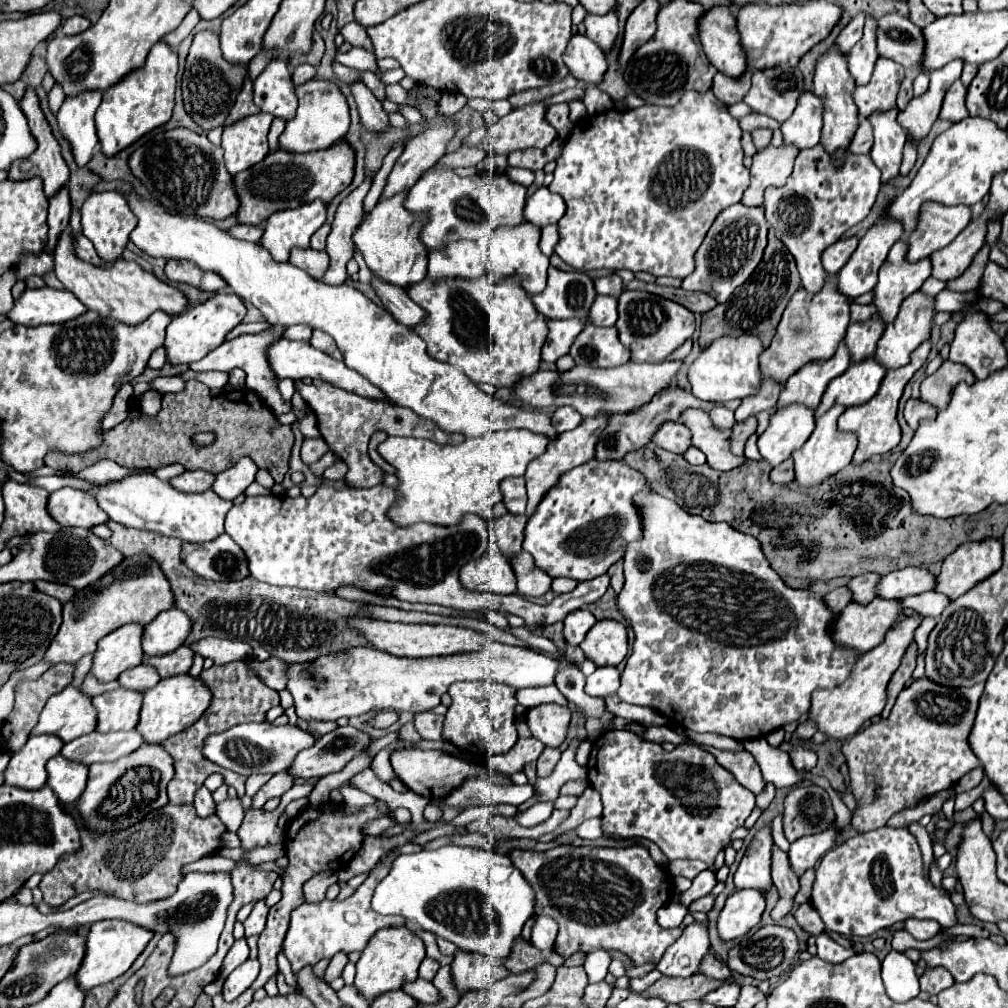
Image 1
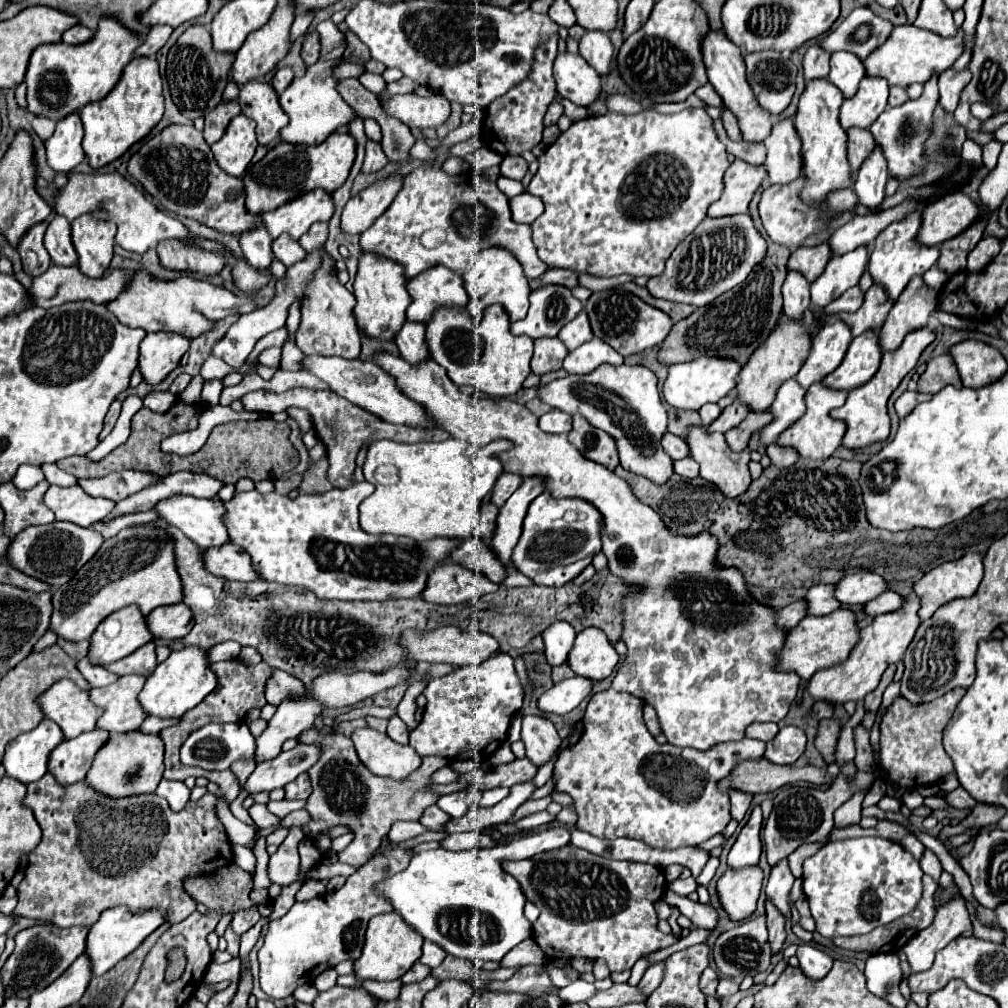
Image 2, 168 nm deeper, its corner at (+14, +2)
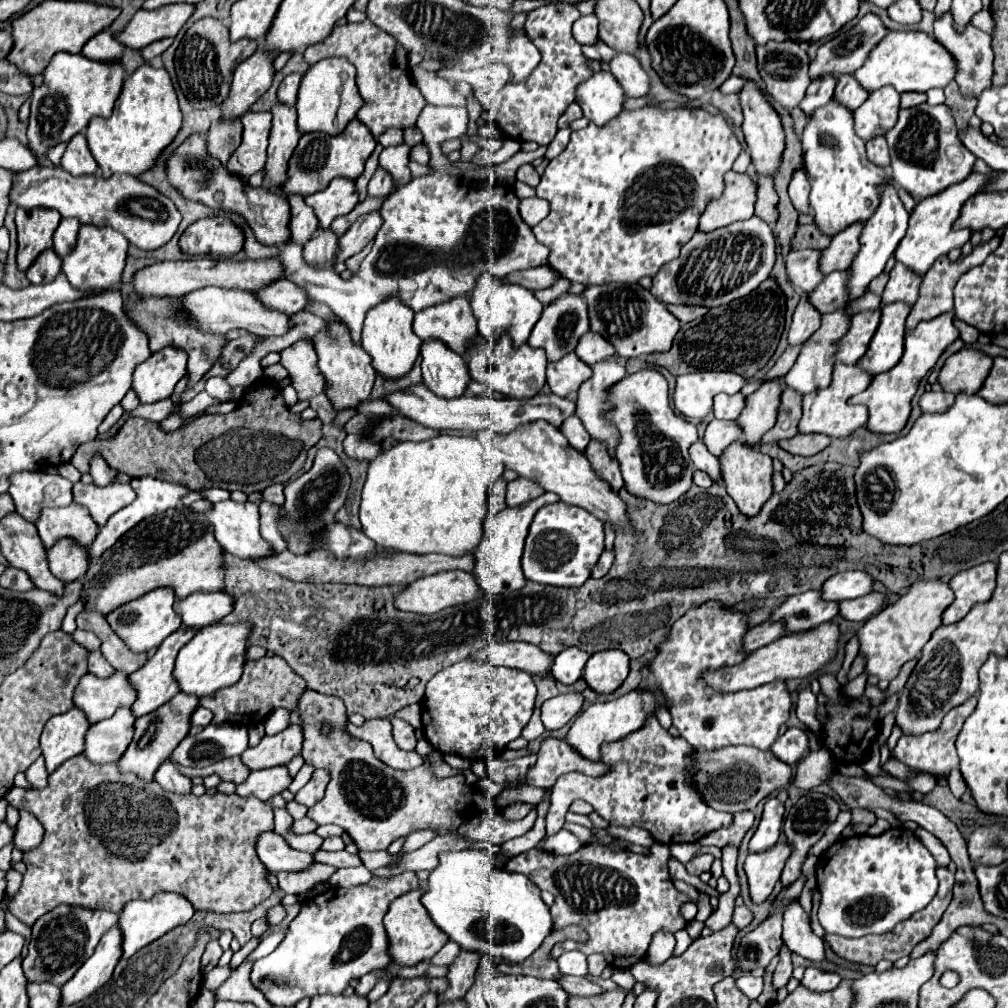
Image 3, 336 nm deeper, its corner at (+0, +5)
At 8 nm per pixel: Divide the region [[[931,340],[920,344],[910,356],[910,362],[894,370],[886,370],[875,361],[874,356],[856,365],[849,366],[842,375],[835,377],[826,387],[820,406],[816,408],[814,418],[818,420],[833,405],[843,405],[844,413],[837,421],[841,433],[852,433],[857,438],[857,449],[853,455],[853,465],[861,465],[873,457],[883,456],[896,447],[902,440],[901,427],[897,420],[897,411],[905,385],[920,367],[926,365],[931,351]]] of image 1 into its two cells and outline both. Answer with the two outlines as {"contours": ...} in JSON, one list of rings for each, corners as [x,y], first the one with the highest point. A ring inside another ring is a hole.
{"contours":[[[[926,340],[920,344],[910,356],[910,362],[906,365],[898,367],[898,369],[887,370],[886,376],[876,396],[872,397],[872,400],[867,401],[864,405],[859,407],[845,408],[844,413],[840,415],[837,421],[838,429],[841,433],[852,433],[857,438],[857,449],[853,455],[853,465],[861,465],[865,461],[873,457],[883,456],[889,454],[889,452],[896,447],[900,440],[902,440],[901,427],[897,420],[897,411],[904,391],[905,385],[911,380],[914,373],[920,369],[920,367],[926,365],[926,358],[931,351],[931,340]]],[[[874,356],[849,366],[849,369],[835,377],[826,387],[820,406],[815,410],[815,420],[827,413],[833,405],[859,407],[872,400],[878,393],[886,372]]]]}

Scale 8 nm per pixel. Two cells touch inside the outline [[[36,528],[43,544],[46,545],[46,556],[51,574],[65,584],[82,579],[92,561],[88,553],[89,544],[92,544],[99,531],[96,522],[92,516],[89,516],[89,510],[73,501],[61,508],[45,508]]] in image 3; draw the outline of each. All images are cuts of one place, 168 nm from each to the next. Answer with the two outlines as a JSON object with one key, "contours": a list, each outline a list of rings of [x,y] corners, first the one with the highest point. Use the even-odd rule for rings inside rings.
{"contours":[[[[73,501],[61,508],[45,508],[36,528],[47,547],[53,546],[62,537],[72,537],[89,547],[99,531],[96,522],[89,516],[89,510]]],[[[72,537],[58,538],[45,550],[51,574],[65,584],[82,579],[92,561],[89,547]]]]}

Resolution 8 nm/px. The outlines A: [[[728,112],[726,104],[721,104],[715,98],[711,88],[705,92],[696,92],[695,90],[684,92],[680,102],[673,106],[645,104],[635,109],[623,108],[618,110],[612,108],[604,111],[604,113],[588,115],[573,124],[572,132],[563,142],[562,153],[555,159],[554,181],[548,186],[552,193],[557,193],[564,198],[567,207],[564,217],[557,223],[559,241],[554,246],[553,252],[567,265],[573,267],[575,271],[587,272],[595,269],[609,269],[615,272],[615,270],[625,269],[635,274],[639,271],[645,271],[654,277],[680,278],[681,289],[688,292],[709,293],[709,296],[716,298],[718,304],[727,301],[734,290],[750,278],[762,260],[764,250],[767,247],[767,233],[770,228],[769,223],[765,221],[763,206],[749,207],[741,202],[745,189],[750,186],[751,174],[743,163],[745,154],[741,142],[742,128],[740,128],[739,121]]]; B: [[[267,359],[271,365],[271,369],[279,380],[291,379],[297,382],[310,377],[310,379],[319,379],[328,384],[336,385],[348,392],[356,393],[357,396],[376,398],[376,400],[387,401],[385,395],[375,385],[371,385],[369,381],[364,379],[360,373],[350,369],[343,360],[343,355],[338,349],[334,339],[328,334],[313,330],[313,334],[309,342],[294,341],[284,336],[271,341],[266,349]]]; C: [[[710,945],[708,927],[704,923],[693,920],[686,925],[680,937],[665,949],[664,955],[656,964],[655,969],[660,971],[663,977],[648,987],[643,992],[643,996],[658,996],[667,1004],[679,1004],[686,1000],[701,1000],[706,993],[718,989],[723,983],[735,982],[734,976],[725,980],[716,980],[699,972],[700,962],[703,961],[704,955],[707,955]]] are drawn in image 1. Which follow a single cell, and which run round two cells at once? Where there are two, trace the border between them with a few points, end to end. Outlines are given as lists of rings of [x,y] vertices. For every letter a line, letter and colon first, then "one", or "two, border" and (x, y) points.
A: two, border (740, 202), (729, 205), (714, 219), (695, 252), (695, 267), (681, 280)
B: two, border (308, 342), (336, 359), (343, 360)
C: two, border (698, 972), (696, 971), (690, 976), (683, 977), (663, 976)

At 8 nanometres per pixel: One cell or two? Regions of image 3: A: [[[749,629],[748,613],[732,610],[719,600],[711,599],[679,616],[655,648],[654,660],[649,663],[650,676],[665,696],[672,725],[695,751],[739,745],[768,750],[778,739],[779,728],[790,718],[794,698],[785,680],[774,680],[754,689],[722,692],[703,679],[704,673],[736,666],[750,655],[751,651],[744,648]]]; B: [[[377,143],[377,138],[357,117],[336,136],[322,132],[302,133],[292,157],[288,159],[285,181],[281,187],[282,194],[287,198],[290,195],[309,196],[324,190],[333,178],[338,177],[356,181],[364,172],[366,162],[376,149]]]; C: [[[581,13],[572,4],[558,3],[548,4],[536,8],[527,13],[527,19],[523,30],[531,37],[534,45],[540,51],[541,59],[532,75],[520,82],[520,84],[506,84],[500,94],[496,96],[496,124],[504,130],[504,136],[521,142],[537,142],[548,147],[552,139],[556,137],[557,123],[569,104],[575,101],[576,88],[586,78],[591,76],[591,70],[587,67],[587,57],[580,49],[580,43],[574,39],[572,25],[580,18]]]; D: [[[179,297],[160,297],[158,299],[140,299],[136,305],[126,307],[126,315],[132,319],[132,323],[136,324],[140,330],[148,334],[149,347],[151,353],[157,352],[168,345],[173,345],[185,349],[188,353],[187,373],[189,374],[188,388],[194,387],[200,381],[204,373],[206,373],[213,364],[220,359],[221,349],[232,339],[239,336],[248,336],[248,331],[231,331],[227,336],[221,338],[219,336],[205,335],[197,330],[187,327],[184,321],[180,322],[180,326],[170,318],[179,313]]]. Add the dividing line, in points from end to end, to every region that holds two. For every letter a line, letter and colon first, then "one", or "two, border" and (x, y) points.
A: one
B: one
C: one
D: one

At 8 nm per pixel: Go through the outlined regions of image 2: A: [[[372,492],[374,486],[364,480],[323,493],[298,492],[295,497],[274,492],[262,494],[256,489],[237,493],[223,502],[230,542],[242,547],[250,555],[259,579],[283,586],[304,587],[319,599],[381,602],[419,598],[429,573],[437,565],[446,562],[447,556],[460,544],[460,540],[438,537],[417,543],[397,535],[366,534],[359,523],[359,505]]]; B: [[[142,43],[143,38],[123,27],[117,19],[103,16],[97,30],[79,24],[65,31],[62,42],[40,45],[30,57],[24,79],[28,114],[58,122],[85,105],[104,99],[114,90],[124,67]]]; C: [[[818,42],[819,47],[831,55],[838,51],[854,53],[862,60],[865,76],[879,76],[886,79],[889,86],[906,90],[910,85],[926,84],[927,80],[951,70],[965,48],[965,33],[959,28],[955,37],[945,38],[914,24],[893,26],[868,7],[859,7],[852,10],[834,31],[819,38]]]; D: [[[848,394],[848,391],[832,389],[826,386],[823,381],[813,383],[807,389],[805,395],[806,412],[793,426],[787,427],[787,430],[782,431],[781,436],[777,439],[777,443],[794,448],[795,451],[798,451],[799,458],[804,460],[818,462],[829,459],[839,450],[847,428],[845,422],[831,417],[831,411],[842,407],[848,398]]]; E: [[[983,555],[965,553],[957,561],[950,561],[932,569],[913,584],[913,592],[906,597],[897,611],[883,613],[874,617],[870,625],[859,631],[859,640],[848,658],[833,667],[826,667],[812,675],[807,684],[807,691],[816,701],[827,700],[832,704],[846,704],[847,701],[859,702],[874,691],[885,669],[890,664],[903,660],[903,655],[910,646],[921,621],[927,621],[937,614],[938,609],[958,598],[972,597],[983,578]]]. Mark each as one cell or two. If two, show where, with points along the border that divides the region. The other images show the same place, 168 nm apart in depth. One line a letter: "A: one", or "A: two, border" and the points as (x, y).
A: one
B: two, border (95, 30), (93, 36), (88, 41), (74, 44), (62, 42)
C: two, border (893, 26), (881, 45), (876, 47), (862, 60)
D: one
E: two, border (912, 592), (920, 601), (917, 614), (921, 620)

